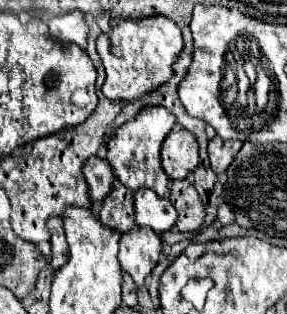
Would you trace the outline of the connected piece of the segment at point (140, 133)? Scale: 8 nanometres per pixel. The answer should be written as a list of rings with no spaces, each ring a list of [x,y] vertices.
[[[152,105],[152,107],[144,107],[134,119],[126,121],[120,129],[116,129],[110,135],[106,161],[114,169],[116,177],[128,189],[136,189],[138,191],[138,189],[146,187],[146,189],[152,189],[154,193],[158,193],[160,197],[168,195],[170,179],[162,171],[162,165],[160,165],[160,145],[162,145],[164,137],[172,131],[174,125],[176,125],[174,113],[170,113],[166,107]]]

